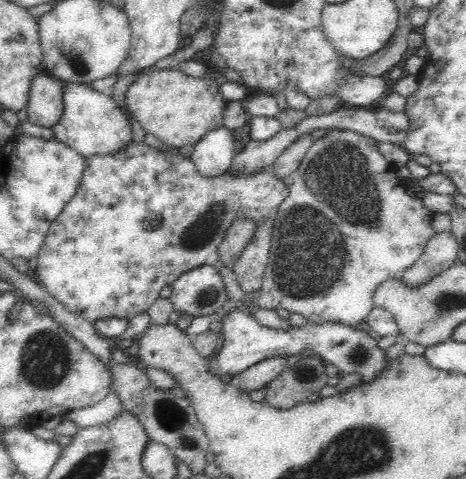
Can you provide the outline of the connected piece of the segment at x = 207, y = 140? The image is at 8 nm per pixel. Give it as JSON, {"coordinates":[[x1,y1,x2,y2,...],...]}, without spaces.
{"coordinates":[[219,126,203,134,188,157,195,163,199,175,217,177,233,164,232,158,237,154,233,142,232,130]]}

